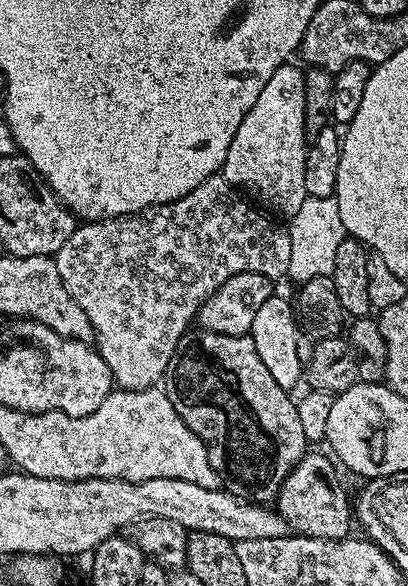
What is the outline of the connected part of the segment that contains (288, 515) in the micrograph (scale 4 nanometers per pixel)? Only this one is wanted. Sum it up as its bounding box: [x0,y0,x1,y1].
[275,452,355,538]

